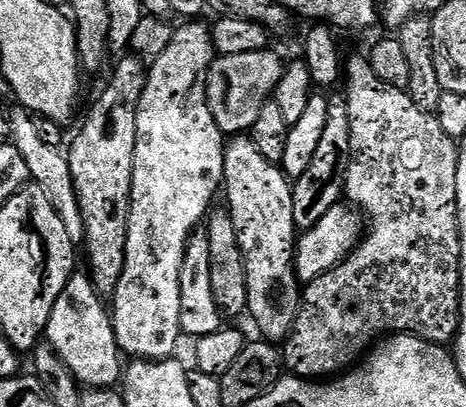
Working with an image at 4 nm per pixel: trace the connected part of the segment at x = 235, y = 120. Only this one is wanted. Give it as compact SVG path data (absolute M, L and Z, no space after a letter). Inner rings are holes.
M270 48L261 51L249 51L246 55L216 56L207 76L207 102L213 119L224 135L243 135L257 123L261 107L272 100L277 83L285 68L277 54Z

